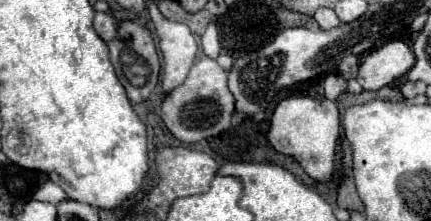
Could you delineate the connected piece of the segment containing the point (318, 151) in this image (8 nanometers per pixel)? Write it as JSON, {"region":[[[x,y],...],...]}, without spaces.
{"region":[[[289,96],[281,100],[273,112],[271,128],[267,132],[267,138],[271,146],[285,154],[293,156],[303,170],[319,180],[327,182],[333,174],[333,162],[335,162],[335,146],[339,138],[339,110],[333,100],[313,100],[307,96]]]}

